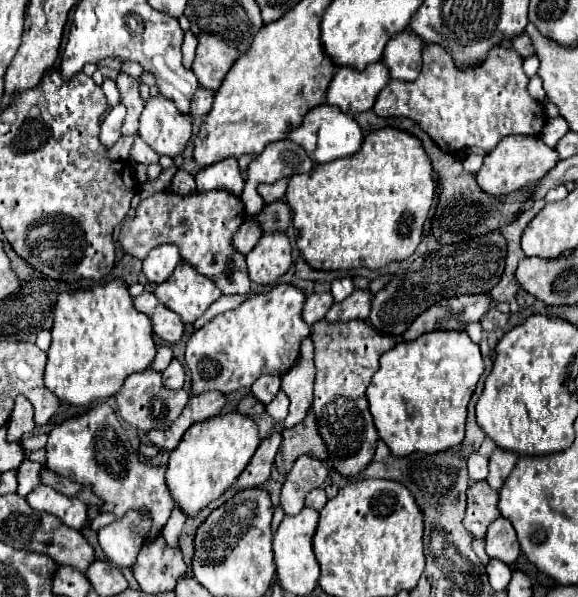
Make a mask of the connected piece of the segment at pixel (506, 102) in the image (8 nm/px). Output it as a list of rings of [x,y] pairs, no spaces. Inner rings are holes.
[[[424,44],[420,76],[412,82],[390,80],[378,92],[372,110],[382,118],[404,116],[414,120],[446,154],[472,146],[490,152],[504,136],[538,136],[548,120],[544,106],[528,92],[522,56],[514,48],[506,50],[502,46],[494,46],[480,68],[458,70],[442,46]]]

